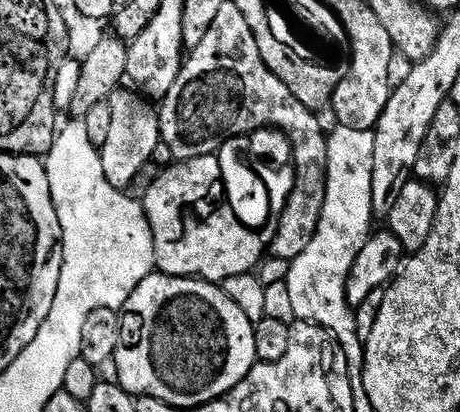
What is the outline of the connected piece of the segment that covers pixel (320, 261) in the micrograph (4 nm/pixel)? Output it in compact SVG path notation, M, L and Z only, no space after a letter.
M342 125L335 127L336 131L327 135L328 159L324 164L324 197L320 207L319 217L316 219L316 230L306 248L300 251L297 258L293 258L288 267L288 306L292 309L292 318L309 322L327 330L336 340L344 361L349 367L360 368L364 365L364 344L356 330L356 315L353 307L348 305L344 297L344 285L348 280L348 272L358 252L362 252L373 233L372 218L372 157L374 156L374 133L372 130L355 130Z

